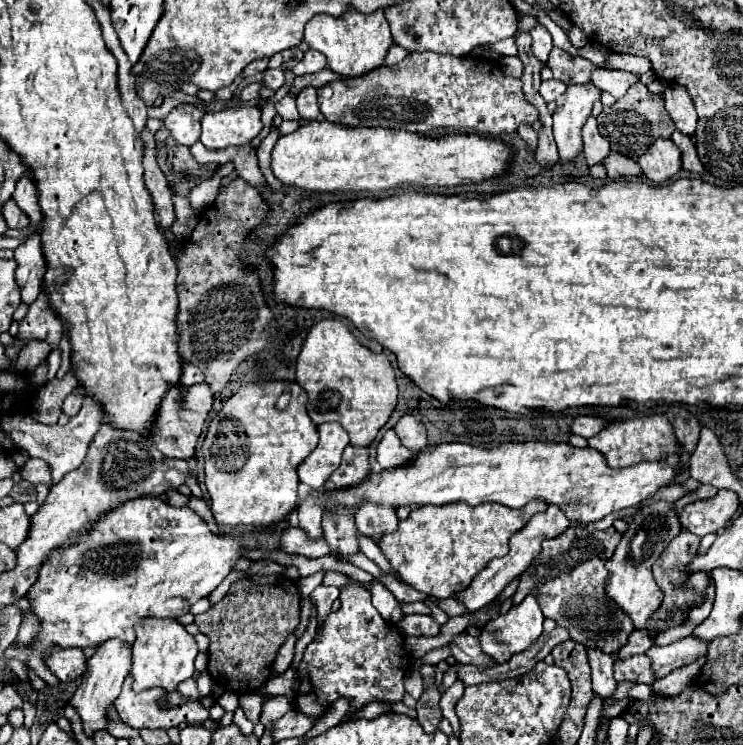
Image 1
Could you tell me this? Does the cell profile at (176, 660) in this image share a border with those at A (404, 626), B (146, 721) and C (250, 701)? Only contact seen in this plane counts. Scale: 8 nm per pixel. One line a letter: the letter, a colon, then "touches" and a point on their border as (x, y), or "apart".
A: apart
B: touches (149, 687)
C: apart

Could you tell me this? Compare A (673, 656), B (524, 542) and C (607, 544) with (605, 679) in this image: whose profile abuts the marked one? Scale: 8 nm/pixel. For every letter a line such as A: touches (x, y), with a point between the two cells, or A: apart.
A: apart
B: apart
C: touches (601, 649)

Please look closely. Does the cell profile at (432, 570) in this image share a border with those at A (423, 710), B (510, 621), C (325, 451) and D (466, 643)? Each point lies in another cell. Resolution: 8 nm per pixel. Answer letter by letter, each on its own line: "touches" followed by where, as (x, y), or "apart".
A: apart
B: apart
C: apart
D: apart

